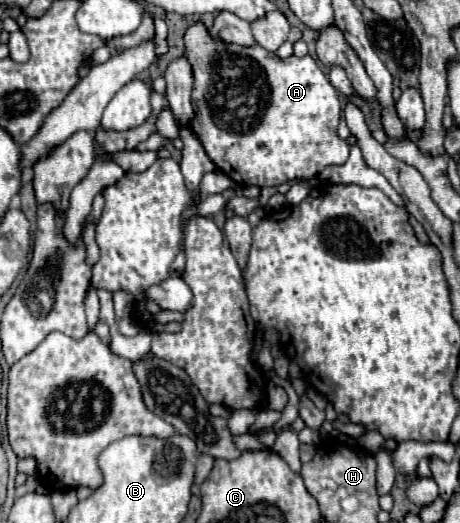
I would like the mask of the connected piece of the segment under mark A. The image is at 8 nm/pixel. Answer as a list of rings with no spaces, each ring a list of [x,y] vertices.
[[[194,22],[186,34],[184,34],[184,54],[190,58],[192,64],[192,72],[194,72],[194,88],[192,88],[192,106],[196,108],[196,116],[192,118],[192,130],[196,132],[196,138],[200,140],[200,144],[204,144],[204,150],[208,152],[208,158],[224,172],[228,174],[236,184],[240,186],[260,186],[260,188],[274,188],[280,186],[282,182],[290,180],[290,178],[314,178],[316,174],[320,174],[326,166],[338,166],[344,164],[348,160],[348,144],[344,140],[338,138],[336,134],[336,126],[340,120],[340,100],[338,100],[338,92],[332,88],[330,80],[324,78],[322,68],[318,66],[318,62],[312,56],[304,56],[304,58],[296,58],[290,56],[284,60],[280,60],[276,54],[260,48],[260,46],[238,46],[238,44],[224,44],[222,40],[214,38],[210,34],[210,28],[204,22]]]

